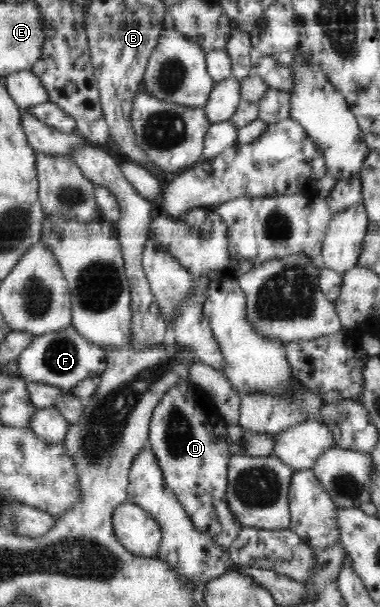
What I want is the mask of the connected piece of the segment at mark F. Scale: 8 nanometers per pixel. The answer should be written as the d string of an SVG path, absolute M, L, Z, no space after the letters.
M73 326L34 337L16 361L18 378L26 383L59 387L64 391L72 391L75 386L87 379L98 380L106 371L106 367L106 348L89 342Z

